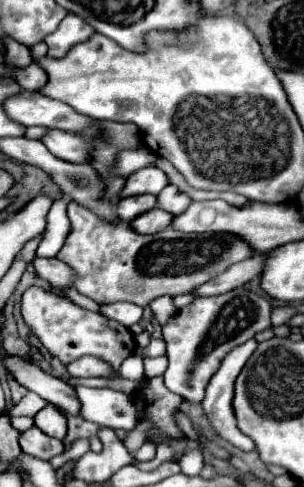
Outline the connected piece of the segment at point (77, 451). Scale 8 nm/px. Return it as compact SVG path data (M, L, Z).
M77 440L77 442L73 442L73 446L71 446L69 450L65 450L63 454L59 454L59 456L55 456L55 458L51 458L49 462L51 462L51 466L57 470L57 468L63 466L65 462L77 460L77 458L81 458L83 454L85 454L85 440Z

